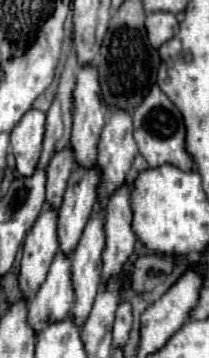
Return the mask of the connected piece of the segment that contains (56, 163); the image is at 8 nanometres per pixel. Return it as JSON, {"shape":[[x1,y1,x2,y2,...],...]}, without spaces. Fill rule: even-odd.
{"shape":[[63,149,63,153,55,153,55,157,51,159,49,167,45,169,47,173,47,205,53,209,59,209,61,201,63,201,63,193,67,187,67,179,71,175,75,167,75,161,71,161,71,149]]}

